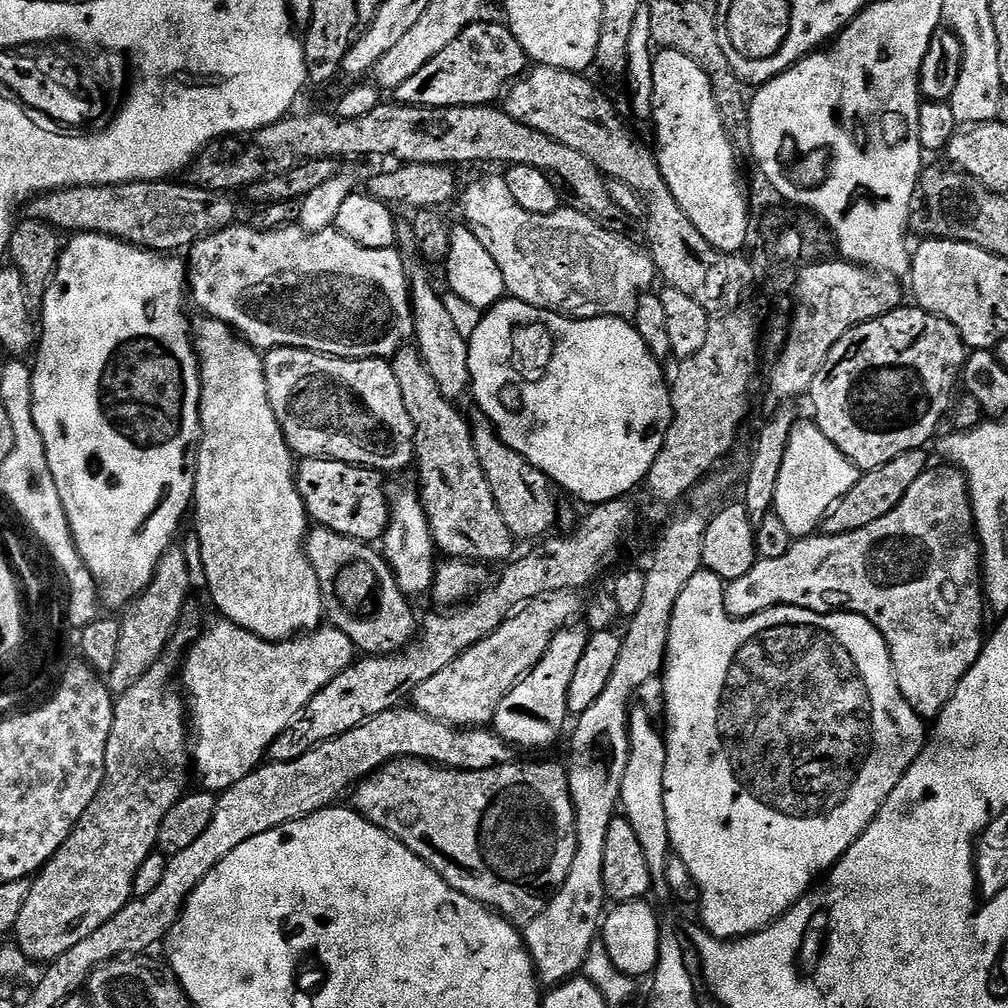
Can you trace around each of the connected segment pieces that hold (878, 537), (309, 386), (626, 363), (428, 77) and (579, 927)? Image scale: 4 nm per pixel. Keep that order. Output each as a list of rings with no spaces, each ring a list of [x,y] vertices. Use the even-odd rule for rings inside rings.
[[[943,467],[925,470],[918,482],[906,490],[906,498],[902,498],[886,518],[878,518],[878,522],[870,522],[870,526],[862,526],[862,530],[850,534],[813,534],[797,539],[782,557],[760,560],[758,566],[751,568],[742,578],[729,581],[723,596],[728,616],[744,619],[768,609],[790,608],[795,604],[813,609],[835,606],[837,611],[842,606],[846,614],[861,621],[869,620],[880,631],[892,659],[899,699],[905,700],[922,718],[939,716],[958,682],[968,673],[970,666],[974,666],[986,639],[982,553],[972,518],[968,478],[959,467]],[[776,585],[784,586],[784,596],[768,596]]]
[[[270,348],[263,353],[262,363],[268,405],[272,407],[276,425],[284,433],[284,441],[293,453],[340,460],[358,468],[371,468],[377,474],[400,472],[413,463],[412,423],[402,402],[402,390],[398,390],[398,380],[387,359],[337,360],[334,356],[322,356],[302,348]]]
[[[505,298],[500,300],[493,306],[493,308],[487,309],[481,315],[480,321],[477,324],[477,329],[474,330],[473,336],[466,340],[466,353],[468,355],[468,366],[469,366],[469,378],[470,383],[470,396],[473,396],[476,399],[476,404],[480,407],[480,412],[489,420],[490,423],[496,427],[496,432],[498,435],[499,443],[505,444],[511,452],[516,452],[525,462],[532,465],[533,468],[542,470],[546,475],[548,475],[549,481],[557,489],[565,488],[572,496],[577,496],[580,500],[585,500],[585,505],[595,506],[597,504],[604,504],[608,500],[618,500],[624,497],[627,497],[628,492],[632,492],[636,487],[643,485],[648,478],[648,471],[650,466],[654,466],[654,458],[658,458],[658,454],[662,450],[662,442],[664,441],[664,435],[668,432],[668,421],[672,419],[672,397],[670,395],[669,385],[666,383],[666,376],[664,380],[664,372],[662,369],[661,361],[657,360],[653,355],[650,349],[644,344],[642,337],[639,336],[637,330],[627,319],[618,317],[618,316],[603,316],[602,318],[590,318],[589,320],[573,320],[571,318],[565,318],[562,316],[557,316],[555,314],[548,314],[542,319],[541,313],[534,306],[530,306],[526,302],[521,300],[513,300],[511,298]]]
[[[477,22],[463,29],[450,46],[435,55],[418,74],[411,75],[398,86],[394,91],[394,100],[397,105],[405,108],[470,108],[491,105],[501,99],[502,93],[513,81],[525,75],[529,64],[522,46],[503,23]]]
[[[582,836],[576,840],[576,850],[570,862],[568,874],[560,887],[549,897],[539,915],[529,921],[523,929],[524,945],[528,949],[537,979],[546,986],[555,986],[565,980],[575,977],[582,969],[589,950],[595,945],[600,925],[604,916],[605,894],[602,866],[604,865],[604,843],[607,839],[602,836]]]

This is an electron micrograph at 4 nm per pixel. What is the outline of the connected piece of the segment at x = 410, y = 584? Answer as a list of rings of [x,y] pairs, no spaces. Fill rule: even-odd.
[[[415,487],[400,488],[390,496],[390,519],[388,531],[382,537],[382,555],[401,592],[409,598],[415,598],[419,592],[427,593],[432,587],[434,575],[434,545],[432,532],[428,529],[428,519]]]

